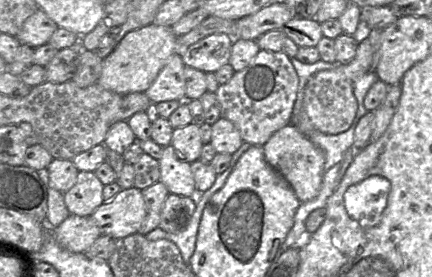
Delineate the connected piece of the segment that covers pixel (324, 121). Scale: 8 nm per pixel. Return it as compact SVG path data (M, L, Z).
M366 38L359 44L356 56L350 63L312 75L305 86L299 114L294 116L292 112L292 120L295 120L295 123L290 124L295 125L305 135L315 130L330 135L347 131L358 110L358 102L353 93L354 84L361 76L371 71L372 60L373 48Z

